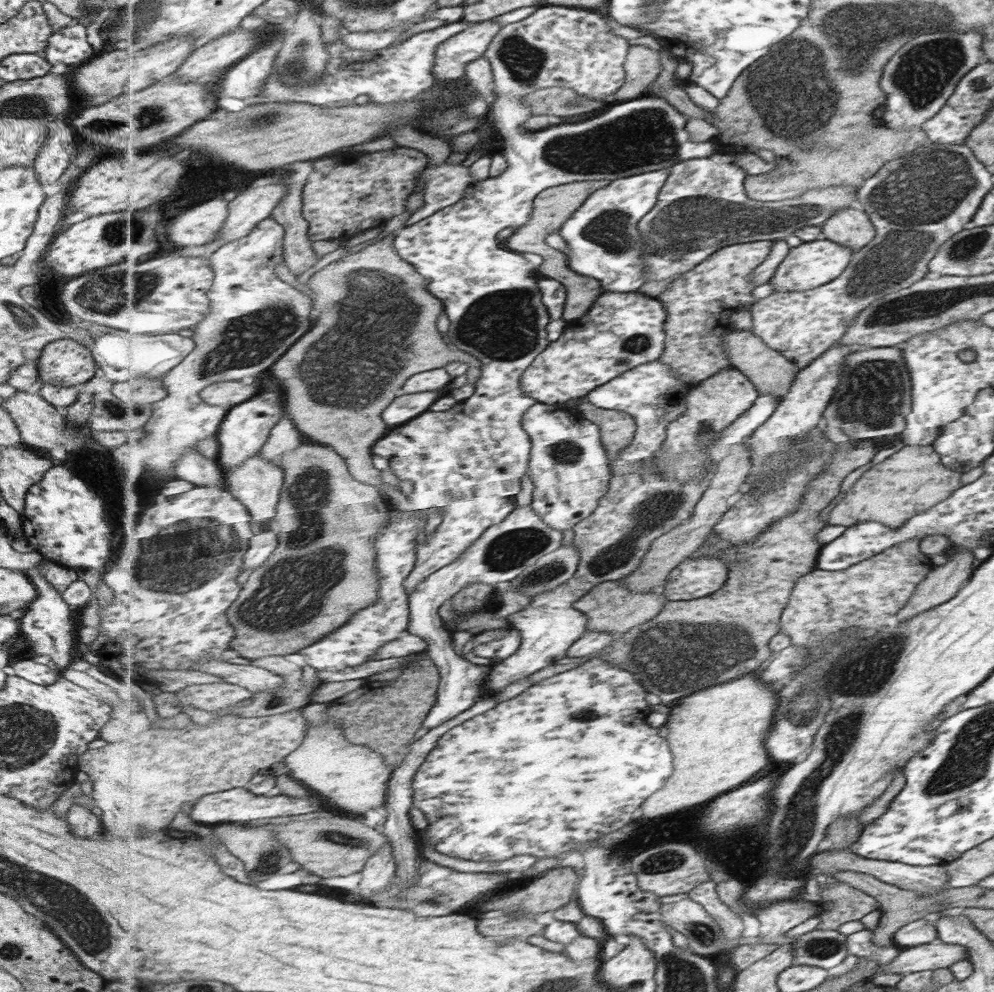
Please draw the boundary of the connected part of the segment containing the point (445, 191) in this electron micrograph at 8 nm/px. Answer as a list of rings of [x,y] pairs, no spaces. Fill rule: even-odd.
[[[460,166],[427,168],[425,174],[421,173],[420,178],[425,180],[422,190],[424,205],[416,209],[406,220],[407,227],[417,224],[424,218],[429,218],[438,210],[457,204],[468,188],[479,182],[471,178],[469,168],[464,169]]]

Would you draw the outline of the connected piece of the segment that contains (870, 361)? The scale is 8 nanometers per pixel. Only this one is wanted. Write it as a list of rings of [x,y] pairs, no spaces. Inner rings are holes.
[[[887,346],[863,349],[851,352],[842,364],[842,378],[834,396],[823,410],[823,418],[828,426],[836,426],[849,436],[853,442],[862,443],[864,439],[874,439],[882,443],[887,437],[899,434],[904,429],[905,415],[910,411],[910,378],[907,365],[902,357],[899,346]]]

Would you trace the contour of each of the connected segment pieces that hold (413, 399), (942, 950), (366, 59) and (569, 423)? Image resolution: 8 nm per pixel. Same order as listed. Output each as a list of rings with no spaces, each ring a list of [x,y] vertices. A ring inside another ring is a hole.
[[[425,392],[425,394],[409,394],[409,396],[399,396],[387,410],[385,410],[385,422],[389,422],[389,426],[397,426],[397,424],[405,424],[413,418],[417,418],[419,414],[423,414],[425,410],[429,410],[429,406],[433,402],[437,402],[439,398],[443,398],[445,392]]]
[[[920,944],[919,946],[899,948],[895,958],[884,967],[875,965],[873,973],[881,970],[886,973],[903,974],[909,972],[921,972],[921,970],[937,970],[948,968],[955,961],[959,962],[966,958],[966,948],[958,944]]]
[[[459,20],[456,23],[447,23],[435,30],[422,31],[401,42],[399,45],[385,49],[366,52],[366,50],[349,49],[342,36],[351,33],[349,30],[342,29],[337,41],[325,44],[331,61],[327,65],[326,72],[322,80],[309,86],[288,86],[279,82],[279,78],[272,74],[267,81],[259,96],[264,101],[268,98],[278,98],[287,100],[289,103],[306,103],[319,108],[341,108],[349,106],[358,96],[369,97],[371,102],[377,104],[401,104],[417,101],[425,91],[436,84],[435,69],[435,50],[443,45],[449,38],[467,30],[472,23]]]
[[[537,403],[533,405],[527,413],[524,414],[524,429],[527,434],[532,438],[532,453],[530,460],[530,478],[534,486],[533,490],[533,501],[531,506],[535,510],[535,514],[539,514],[539,518],[543,518],[543,522],[549,526],[549,528],[555,528],[561,530],[574,529],[575,526],[579,525],[579,522],[585,521],[585,518],[592,517],[593,512],[600,506],[600,500],[605,496],[605,493],[610,489],[610,482],[612,478],[611,470],[609,470],[609,456],[607,456],[607,449],[605,446],[605,440],[602,438],[602,432],[600,431],[600,426],[597,423],[591,422],[589,419],[583,417],[583,414],[579,410],[565,409],[560,406],[560,404],[555,403],[548,405],[545,403]]]

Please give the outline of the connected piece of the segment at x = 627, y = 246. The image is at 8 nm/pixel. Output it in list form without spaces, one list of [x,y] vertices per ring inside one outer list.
[[[671,168],[665,170],[655,170],[645,174],[637,174],[628,178],[619,178],[611,181],[605,188],[596,190],[583,203],[580,209],[563,225],[560,233],[567,241],[569,247],[568,265],[583,276],[600,280],[602,286],[609,292],[635,292],[647,282],[648,279],[643,277],[643,249],[645,238],[640,231],[639,224],[641,219],[649,214],[650,210],[660,200],[661,189],[669,179]]]

